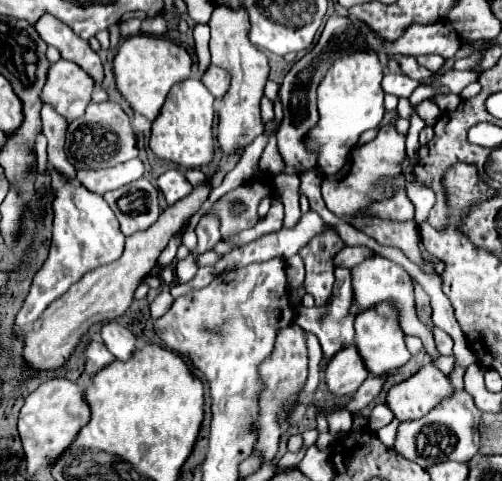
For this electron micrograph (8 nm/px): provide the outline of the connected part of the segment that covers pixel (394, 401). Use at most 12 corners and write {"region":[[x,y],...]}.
{"region":[[426,365],[388,391],[400,421],[424,417],[454,393],[450,377]]}

